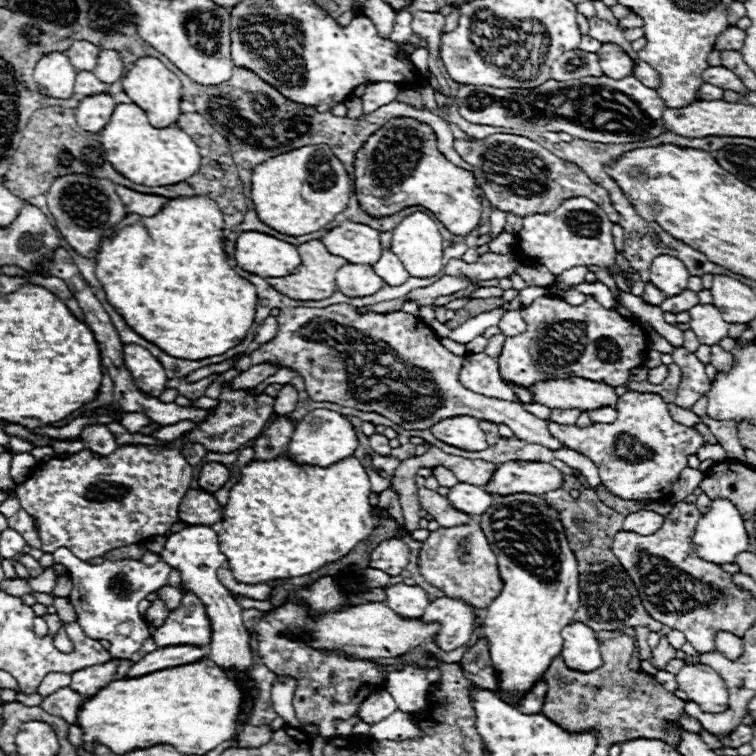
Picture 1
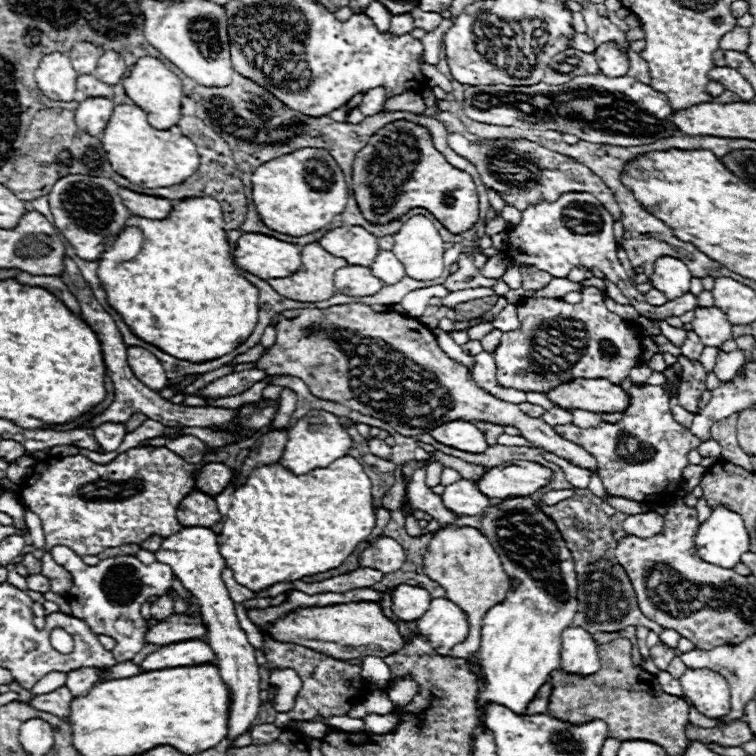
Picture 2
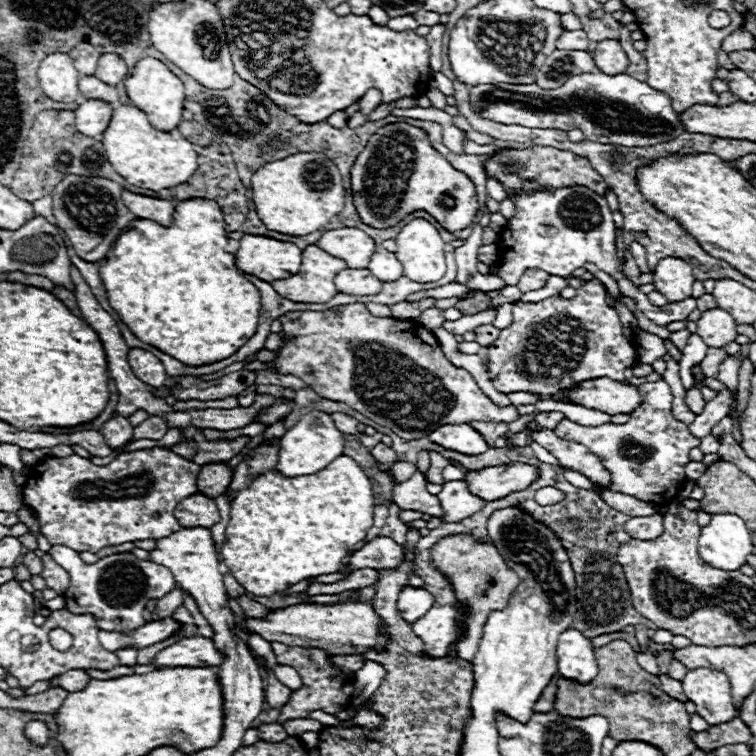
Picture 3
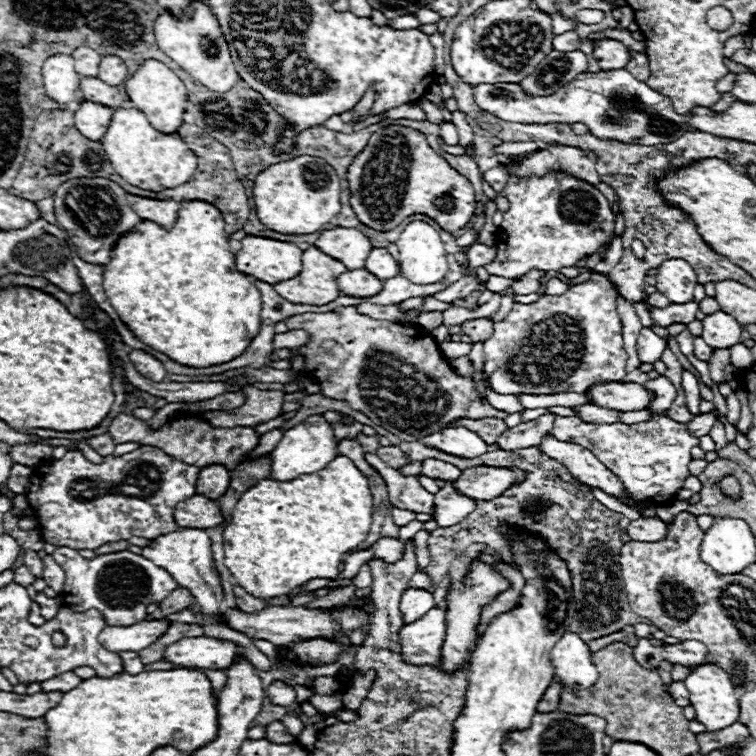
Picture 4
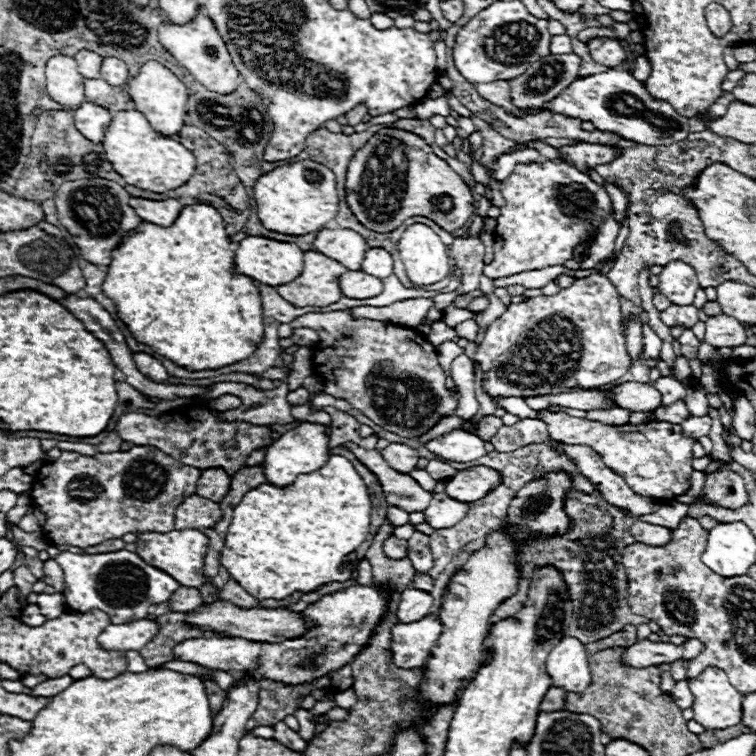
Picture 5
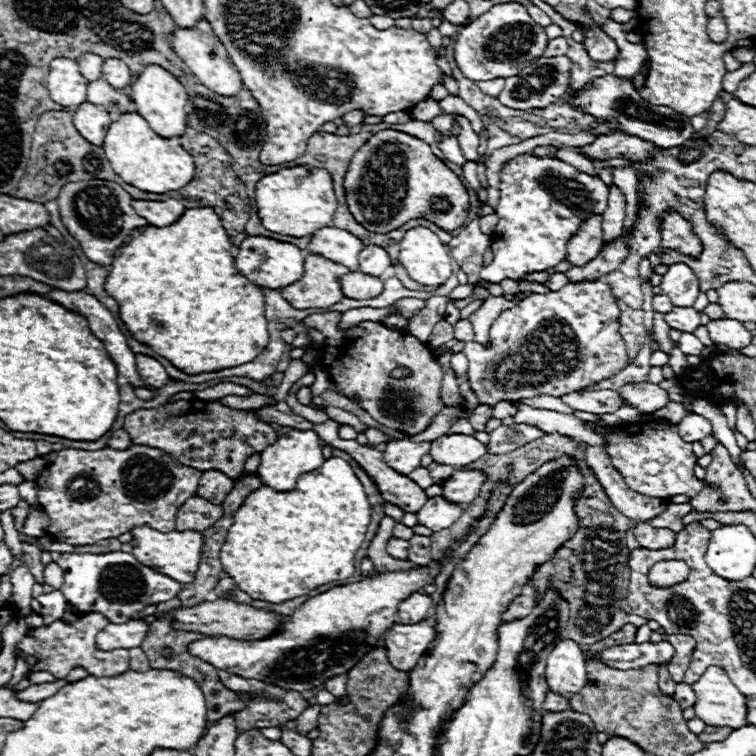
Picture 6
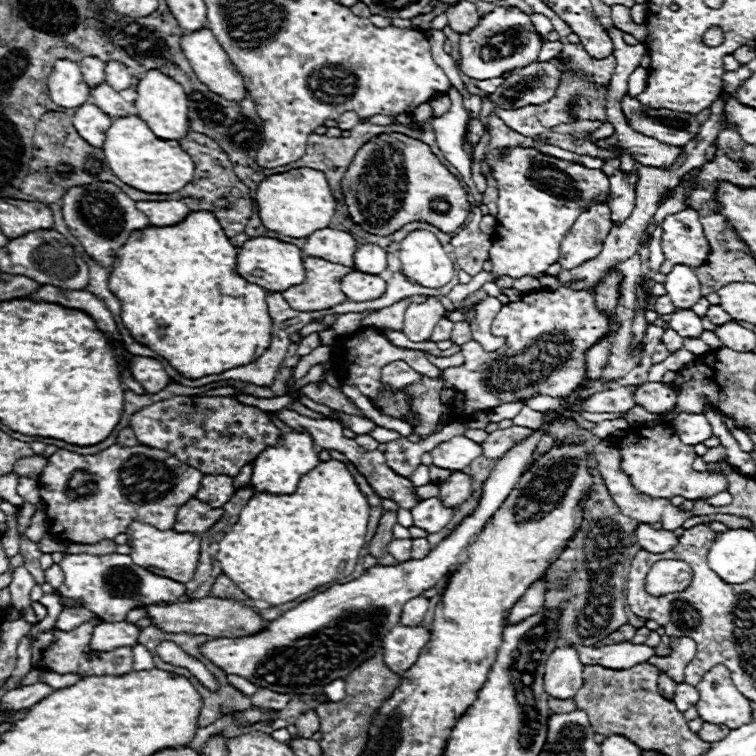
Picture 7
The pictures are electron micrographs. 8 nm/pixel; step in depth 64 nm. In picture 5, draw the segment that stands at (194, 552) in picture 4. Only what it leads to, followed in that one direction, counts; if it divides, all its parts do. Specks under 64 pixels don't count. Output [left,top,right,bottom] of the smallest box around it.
[136,528,218,602]

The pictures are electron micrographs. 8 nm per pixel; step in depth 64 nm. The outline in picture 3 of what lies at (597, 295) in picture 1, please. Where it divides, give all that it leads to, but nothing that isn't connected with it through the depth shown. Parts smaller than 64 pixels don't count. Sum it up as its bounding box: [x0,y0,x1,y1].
[520,275,568,303]

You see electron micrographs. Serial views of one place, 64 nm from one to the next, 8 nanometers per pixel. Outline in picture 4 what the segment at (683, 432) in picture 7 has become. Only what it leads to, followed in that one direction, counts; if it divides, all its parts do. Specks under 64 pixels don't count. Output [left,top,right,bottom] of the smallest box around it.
[686,414,714,438]

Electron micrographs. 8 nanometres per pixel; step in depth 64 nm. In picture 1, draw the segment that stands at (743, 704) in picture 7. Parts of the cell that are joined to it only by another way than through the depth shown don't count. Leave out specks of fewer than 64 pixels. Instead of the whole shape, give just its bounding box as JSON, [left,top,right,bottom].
[676,664,728,714]

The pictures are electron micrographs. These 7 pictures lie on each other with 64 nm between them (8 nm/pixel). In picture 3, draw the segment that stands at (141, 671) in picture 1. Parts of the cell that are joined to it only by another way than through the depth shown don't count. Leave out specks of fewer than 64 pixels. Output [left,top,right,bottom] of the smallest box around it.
[154,638,224,668]

